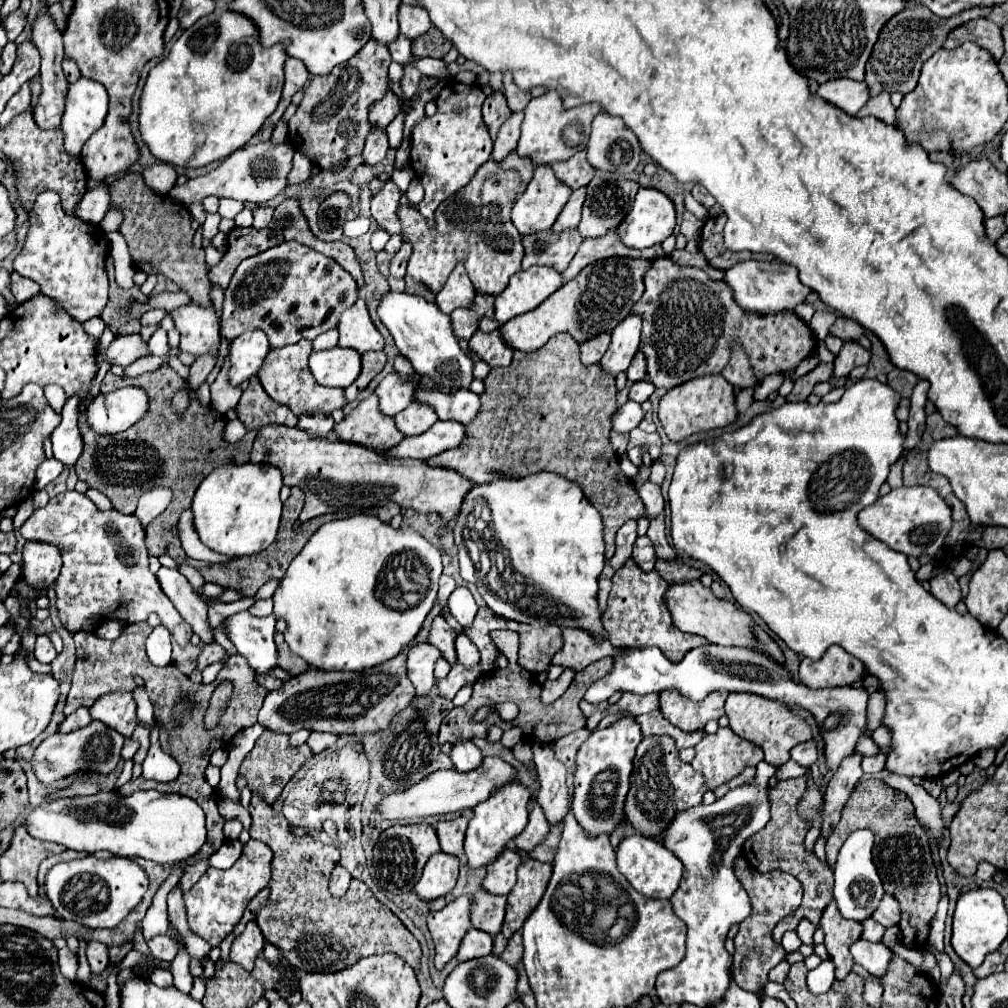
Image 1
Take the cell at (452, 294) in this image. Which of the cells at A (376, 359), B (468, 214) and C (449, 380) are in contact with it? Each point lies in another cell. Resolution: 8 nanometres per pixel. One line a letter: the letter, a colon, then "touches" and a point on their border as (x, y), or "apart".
A: apart
B: touches (467, 276)
C: touches (440, 309)

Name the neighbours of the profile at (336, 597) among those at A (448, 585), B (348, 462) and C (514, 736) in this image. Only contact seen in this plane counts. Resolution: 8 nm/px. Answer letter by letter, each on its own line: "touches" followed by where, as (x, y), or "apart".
A: touches (438, 586)
B: touches (355, 514)
C: apart

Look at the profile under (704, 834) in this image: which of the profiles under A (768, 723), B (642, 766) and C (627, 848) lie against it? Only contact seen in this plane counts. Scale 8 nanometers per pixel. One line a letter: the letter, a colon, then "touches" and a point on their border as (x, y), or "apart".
A: touches (769, 763)
B: touches (675, 817)
C: touches (679, 860)

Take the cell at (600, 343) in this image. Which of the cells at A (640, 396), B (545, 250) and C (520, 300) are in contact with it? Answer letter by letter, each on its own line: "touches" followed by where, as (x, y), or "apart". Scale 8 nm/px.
A: apart
B: apart
C: apart

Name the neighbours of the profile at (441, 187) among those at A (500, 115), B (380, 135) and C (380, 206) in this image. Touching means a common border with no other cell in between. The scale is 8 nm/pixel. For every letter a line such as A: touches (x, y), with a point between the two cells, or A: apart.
A: touches (483, 120)
B: apart
C: apart

